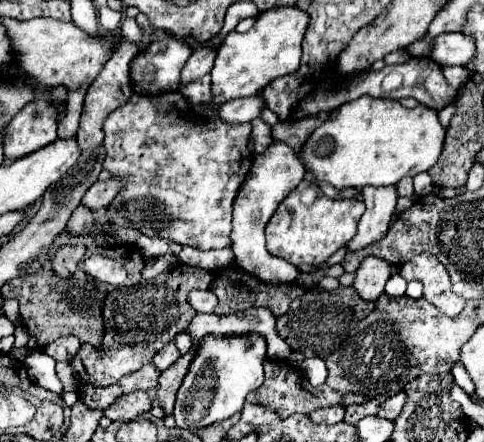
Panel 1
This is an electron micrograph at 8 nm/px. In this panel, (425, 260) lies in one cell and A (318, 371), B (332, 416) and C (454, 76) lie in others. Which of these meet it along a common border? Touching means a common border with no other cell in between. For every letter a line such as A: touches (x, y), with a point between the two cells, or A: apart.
A: apart
B: apart
C: apart

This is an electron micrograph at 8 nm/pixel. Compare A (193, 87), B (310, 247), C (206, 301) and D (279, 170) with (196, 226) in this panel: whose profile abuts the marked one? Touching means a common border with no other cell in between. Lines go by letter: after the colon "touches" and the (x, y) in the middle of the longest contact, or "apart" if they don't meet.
A: touches (186, 99)
B: apart
C: apart
D: touches (234, 200)

